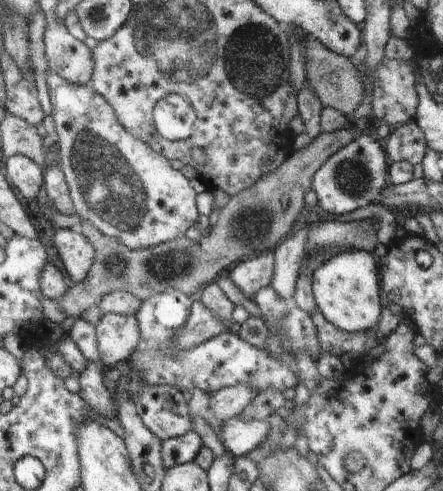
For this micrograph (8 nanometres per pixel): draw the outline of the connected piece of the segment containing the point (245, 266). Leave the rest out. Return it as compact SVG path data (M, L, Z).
M274 251L258 253L255 258L248 258L238 262L236 267L228 272L234 286L242 290L244 296L254 299L258 288L269 286L274 276L275 254Z

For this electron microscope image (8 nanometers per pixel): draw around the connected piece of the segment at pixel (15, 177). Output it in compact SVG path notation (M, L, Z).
M24 154L10 156L4 168L8 182L24 203L39 199L43 194L43 169L32 158Z

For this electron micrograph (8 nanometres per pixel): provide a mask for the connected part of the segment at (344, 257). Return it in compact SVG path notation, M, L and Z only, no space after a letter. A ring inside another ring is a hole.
M348 249L334 254L312 272L311 288L318 311L342 332L367 332L376 329L383 306L380 302L379 268L373 253Z

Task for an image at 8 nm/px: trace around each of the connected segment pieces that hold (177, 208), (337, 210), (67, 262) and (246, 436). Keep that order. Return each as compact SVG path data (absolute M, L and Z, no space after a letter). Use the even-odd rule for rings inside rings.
M52 66L47 67L46 75L48 94L50 96L50 102L52 102L51 116L56 123L56 132L58 132L58 137L60 137L58 143L60 144L62 173L69 188L70 202L72 202L72 206L78 217L88 222L90 226L97 229L98 232L104 234L104 236L115 239L132 251L148 250L148 248L154 248L160 244L184 237L186 231L190 229L199 218L199 211L196 205L197 194L195 190L192 189L192 186L190 186L189 180L186 179L180 171L175 170L162 154L156 154L156 152L150 150L144 142L140 142L136 136L128 134L128 130L124 130L124 126L120 126L120 120L116 118L116 114L114 114L114 110L108 106L108 102L104 102L104 98L96 94L90 86L80 86L66 82L66 80L61 78L56 72L52 72Z
M368 136L348 142L344 148L330 156L314 174L311 190L316 194L317 203L328 214L346 214L370 204L377 204L386 186L389 162L376 140Z
M56 228L54 246L72 281L76 284L84 282L95 256L94 248L86 236L79 229Z
M238 417L222 422L220 430L215 432L225 450L231 452L234 458L246 455L266 442L272 434L268 421L253 419L242 420Z

